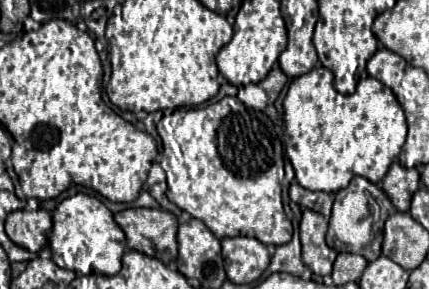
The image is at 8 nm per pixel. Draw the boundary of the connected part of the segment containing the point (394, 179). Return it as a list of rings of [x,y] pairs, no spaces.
[[[393,162],[387,176],[383,178],[383,192],[399,212],[409,212],[411,192],[407,184],[407,168],[403,168],[399,162]]]

